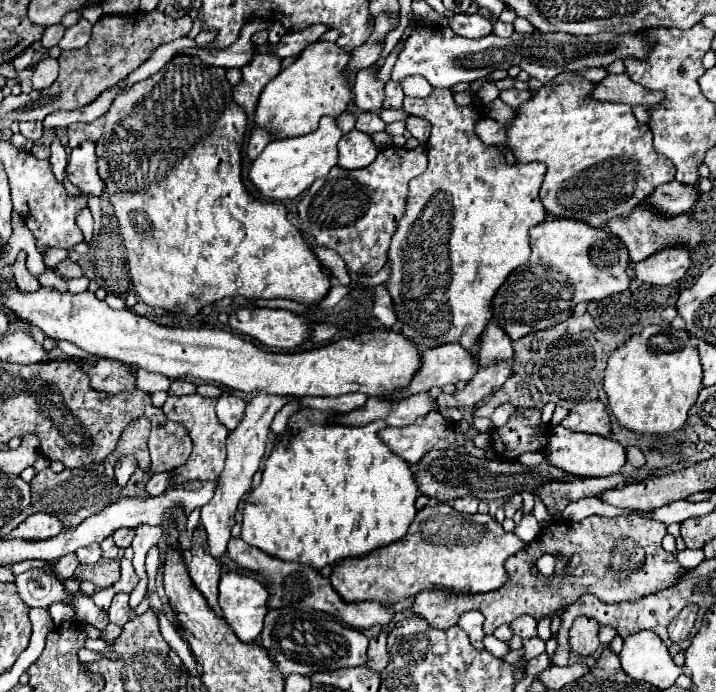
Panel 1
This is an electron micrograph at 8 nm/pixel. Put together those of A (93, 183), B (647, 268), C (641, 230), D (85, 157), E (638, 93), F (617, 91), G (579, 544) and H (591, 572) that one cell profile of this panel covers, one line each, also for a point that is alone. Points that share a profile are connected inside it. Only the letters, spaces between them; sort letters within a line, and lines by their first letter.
A D
B
C
E F
G H

